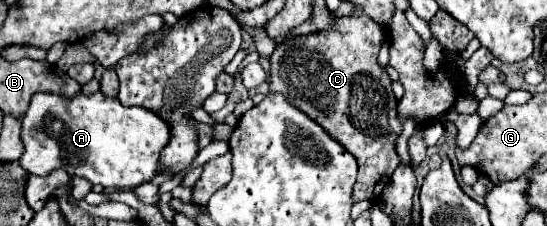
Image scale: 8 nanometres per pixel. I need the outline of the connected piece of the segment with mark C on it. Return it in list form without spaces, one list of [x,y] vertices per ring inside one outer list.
[[[341,17],[333,29],[293,37],[281,45],[275,47],[275,53],[271,57],[271,75],[269,75],[269,91],[281,91],[287,95],[291,105],[307,113],[311,119],[315,119],[325,131],[337,139],[347,151],[351,151],[357,157],[359,163],[359,177],[353,189],[353,199],[371,199],[377,201],[381,197],[384,187],[389,182],[395,167],[401,163],[401,157],[397,155],[395,143],[401,135],[401,123],[397,121],[397,99],[391,91],[391,79],[387,71],[377,63],[379,49],[383,45],[383,27],[377,27],[377,23],[369,17]]]

